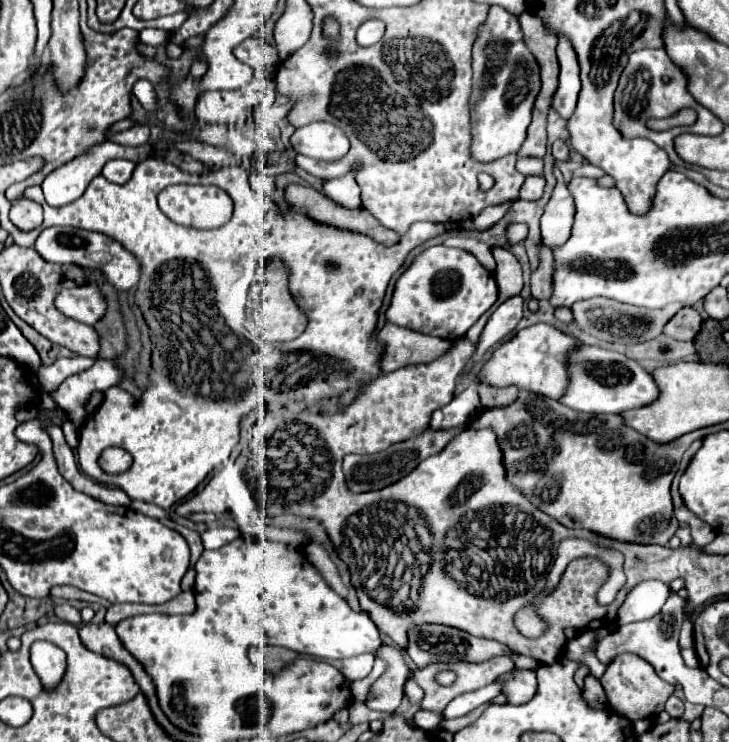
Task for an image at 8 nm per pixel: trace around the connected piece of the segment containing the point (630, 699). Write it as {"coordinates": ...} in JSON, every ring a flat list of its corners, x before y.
{"coordinates":[[625,653,618,655,608,666,604,675,600,678,607,703,613,711,627,717,629,721,653,717,659,713,659,709,665,705,665,701,673,695,673,685,667,685,667,681,659,679,655,669,641,657,635,654]]}

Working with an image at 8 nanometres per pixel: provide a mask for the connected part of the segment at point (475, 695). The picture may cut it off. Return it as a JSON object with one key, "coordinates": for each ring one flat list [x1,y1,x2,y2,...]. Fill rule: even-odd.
{"coordinates":[[491,683,483,689,477,689,477,691,469,691,469,693,463,693,459,697,455,697,447,709,443,711,445,719,457,719,457,717,463,717,467,713,471,713,473,709,477,709,479,705,491,701,493,697,497,697,499,693,503,691,503,683]]}

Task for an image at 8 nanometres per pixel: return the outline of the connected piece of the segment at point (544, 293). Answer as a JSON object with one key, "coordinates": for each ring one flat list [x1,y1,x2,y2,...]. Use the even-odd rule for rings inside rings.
{"coordinates":[[539,243,539,251,541,251,541,261,539,261,539,269,531,275,531,295,533,299,549,299,551,297,551,275,553,275,553,253]]}

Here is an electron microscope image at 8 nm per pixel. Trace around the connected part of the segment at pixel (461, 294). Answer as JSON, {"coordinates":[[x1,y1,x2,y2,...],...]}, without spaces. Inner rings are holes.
{"coordinates":[[435,245,419,253,413,263,401,273,395,283,391,305,385,313,387,321,421,331,433,333,443,339,457,339,497,301,497,285,489,273,471,253]]}

